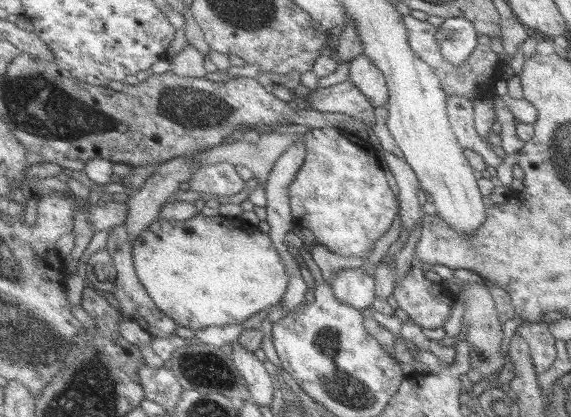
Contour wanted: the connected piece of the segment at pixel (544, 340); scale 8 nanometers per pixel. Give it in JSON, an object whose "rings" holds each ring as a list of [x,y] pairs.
{"rings":[[[542,323],[520,324],[515,332],[527,341],[531,362],[536,374],[546,371],[552,365],[555,356],[555,338],[550,334],[548,325]]]}

